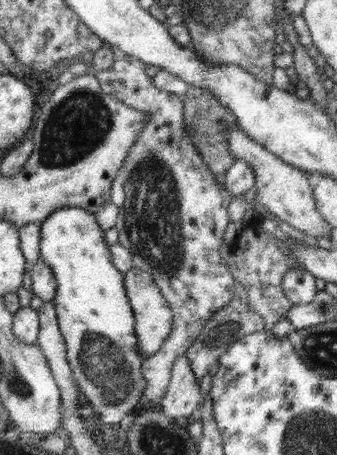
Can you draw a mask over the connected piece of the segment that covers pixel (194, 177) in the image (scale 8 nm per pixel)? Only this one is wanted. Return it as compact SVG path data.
M122 51L113 52L114 62L107 71L94 72L99 80L101 91L121 100L133 109L146 113L148 122L139 132L137 141L130 147L127 157L113 180L110 189L110 202L118 207L116 227L119 244L133 255L133 266L149 273L161 290L163 298L173 313L171 333L160 349L143 359L143 378L147 382L138 407L160 403L166 387L170 383L174 361L186 353L187 348L202 334L205 324L213 315L228 305L233 299L235 280L229 272L226 261L221 258L219 248L224 243L224 234L229 220L227 207L233 195L223 183L216 181L216 175L204 162L196 145L192 144L188 131L184 128L183 96L171 94L152 84L152 78L145 74L147 65L137 57L125 55Z

